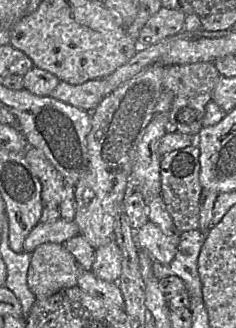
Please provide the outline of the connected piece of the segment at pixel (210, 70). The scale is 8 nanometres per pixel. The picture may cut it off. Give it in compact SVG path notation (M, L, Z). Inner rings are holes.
M196 62L164 67L162 73L163 89L174 93L172 107L169 111L170 122L173 126L176 124L175 115L185 107L194 112L193 122L185 123L195 123L197 120L203 119L206 105L211 100L213 89L219 77L220 75L213 62Z

